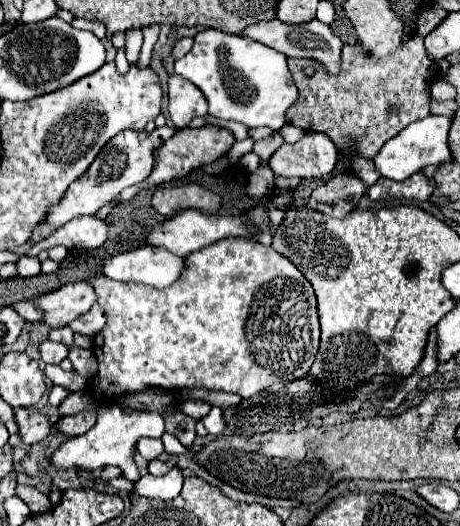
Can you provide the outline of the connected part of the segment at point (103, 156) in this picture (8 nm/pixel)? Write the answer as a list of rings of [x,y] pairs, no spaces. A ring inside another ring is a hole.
[[[164,125],[164,127],[156,127],[152,133],[124,131],[124,133],[118,133],[116,137],[112,137],[112,141],[108,141],[108,145],[104,145],[104,149],[98,153],[94,163],[86,169],[86,173],[76,183],[72,183],[66,197],[50,209],[50,213],[46,215],[46,223],[50,223],[54,229],[58,229],[58,227],[66,225],[68,221],[72,221],[76,215],[94,215],[100,207],[110,203],[122,189],[144,181],[154,167],[154,151],[174,133],[176,133],[176,129]]]

